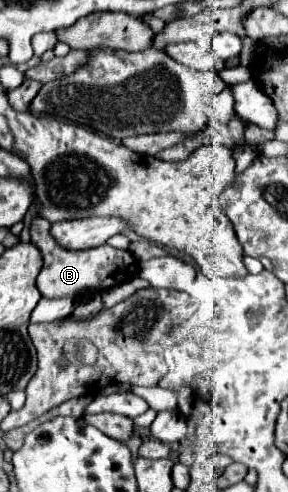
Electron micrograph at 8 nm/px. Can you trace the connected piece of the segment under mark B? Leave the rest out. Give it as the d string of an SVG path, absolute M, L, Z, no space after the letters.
M36 218L32 222L32 244L42 252L44 266L38 274L38 290L44 298L62 298L62 296L76 296L84 298L94 290L106 290L118 282L126 282L136 274L136 260L128 250L116 250L108 244L96 246L92 250L68 252L62 250L50 236L50 222L44 218Z

